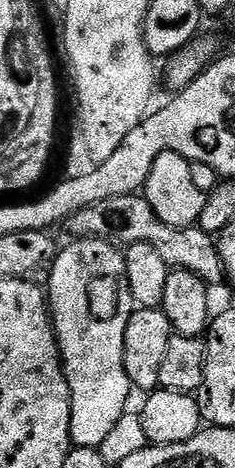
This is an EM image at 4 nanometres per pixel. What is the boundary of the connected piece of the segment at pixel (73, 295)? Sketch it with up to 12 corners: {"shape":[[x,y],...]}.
{"shape":[[60,247],[45,287],[71,443],[129,412],[124,253]]}

